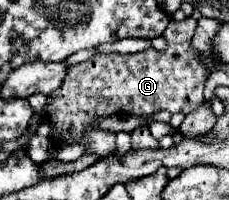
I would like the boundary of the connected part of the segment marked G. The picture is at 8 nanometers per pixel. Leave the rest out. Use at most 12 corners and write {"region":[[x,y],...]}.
{"region":[[171,20],[165,50],[97,54],[49,96],[53,140],[105,158],[97,116],[189,114],[207,70]]}

